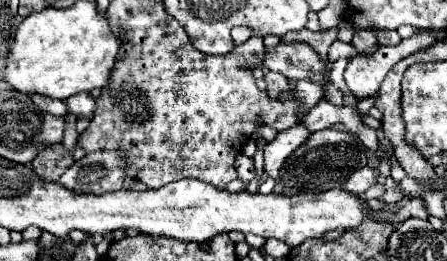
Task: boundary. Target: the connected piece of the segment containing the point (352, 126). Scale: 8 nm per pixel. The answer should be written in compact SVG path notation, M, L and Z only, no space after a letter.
M321 98L317 102L317 108L313 108L313 112L309 112L309 116L305 116L303 124L311 130L325 130L325 128L345 128L351 134L355 134L367 148L379 152L379 140L375 136L375 130L369 128L361 116L357 106L335 106L331 102L327 102L325 98Z

